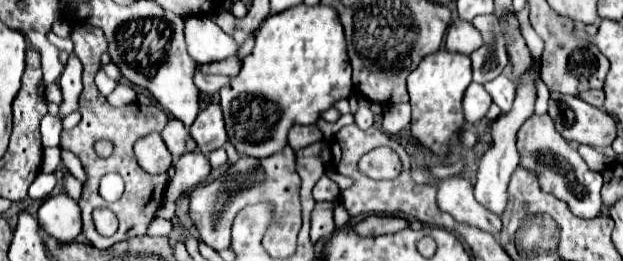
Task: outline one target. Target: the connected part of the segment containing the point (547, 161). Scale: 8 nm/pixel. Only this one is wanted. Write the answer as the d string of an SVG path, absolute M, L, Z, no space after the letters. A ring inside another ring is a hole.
M548 114L544 116L530 116L522 128L518 130L518 152L522 156L522 166L528 168L538 176L540 188L546 192L552 192L556 198L564 200L572 214L578 218L596 218L602 210L602 174L588 170L580 154L576 154L576 148L572 148L556 130L554 122Z

